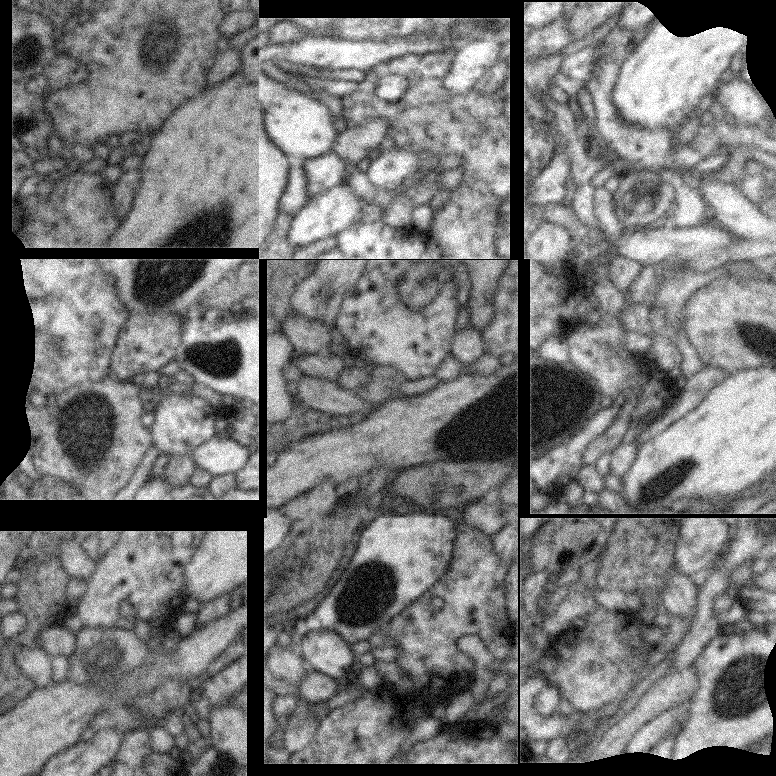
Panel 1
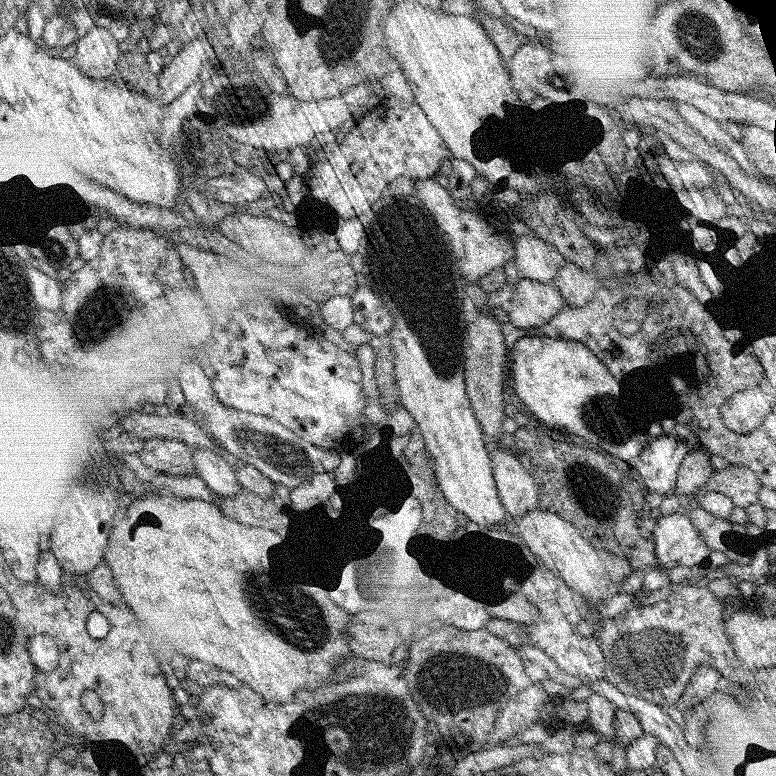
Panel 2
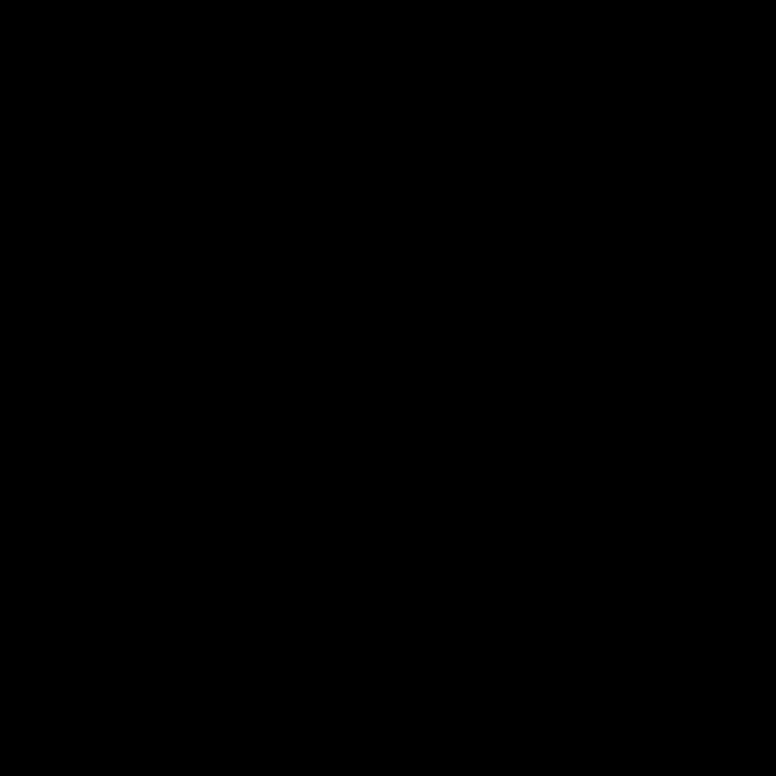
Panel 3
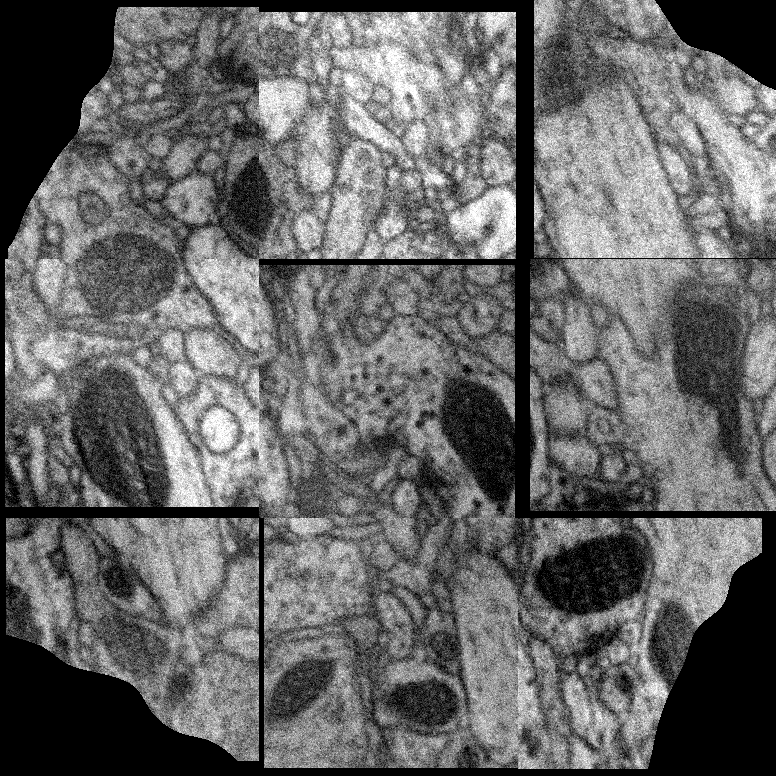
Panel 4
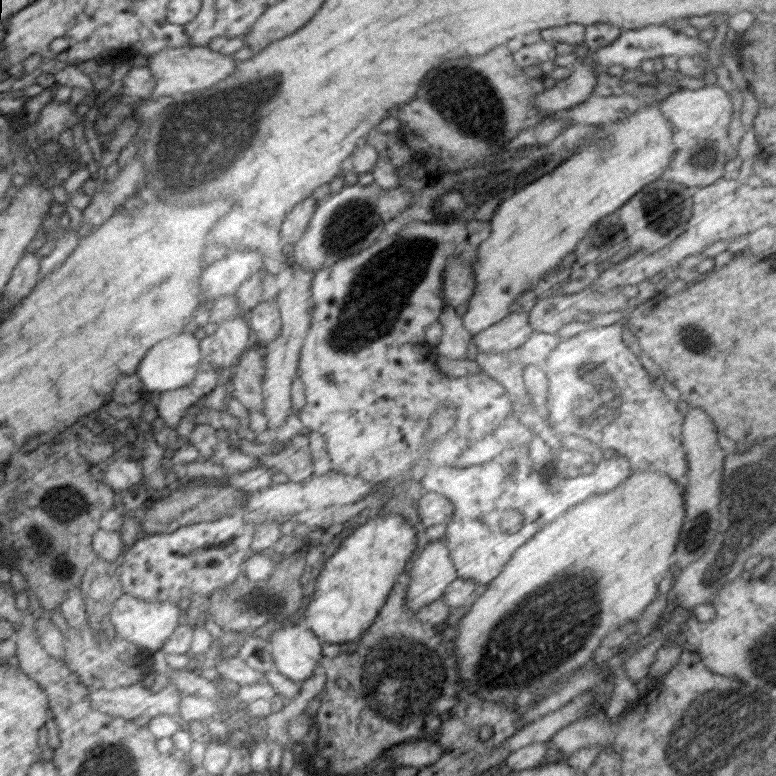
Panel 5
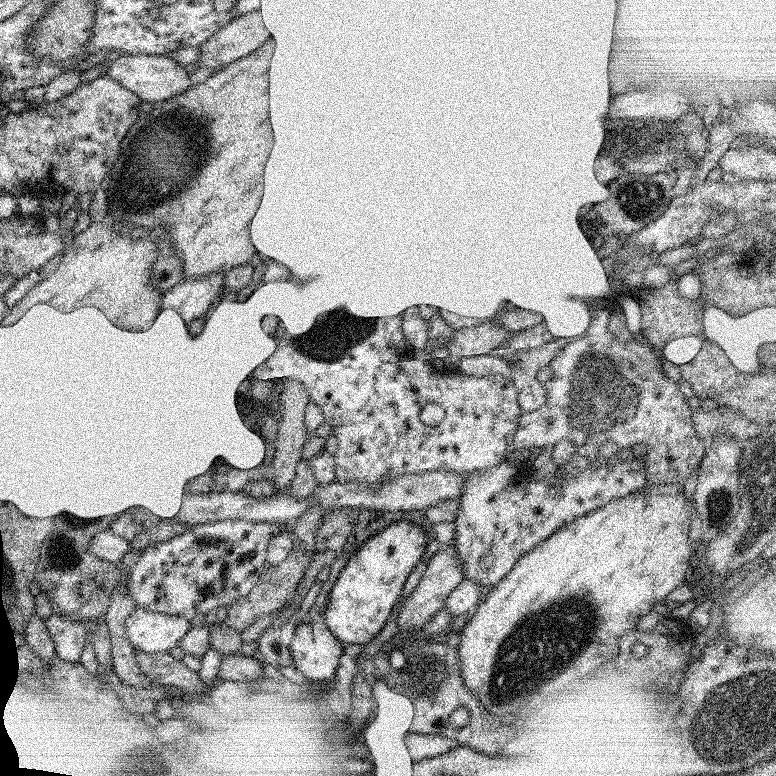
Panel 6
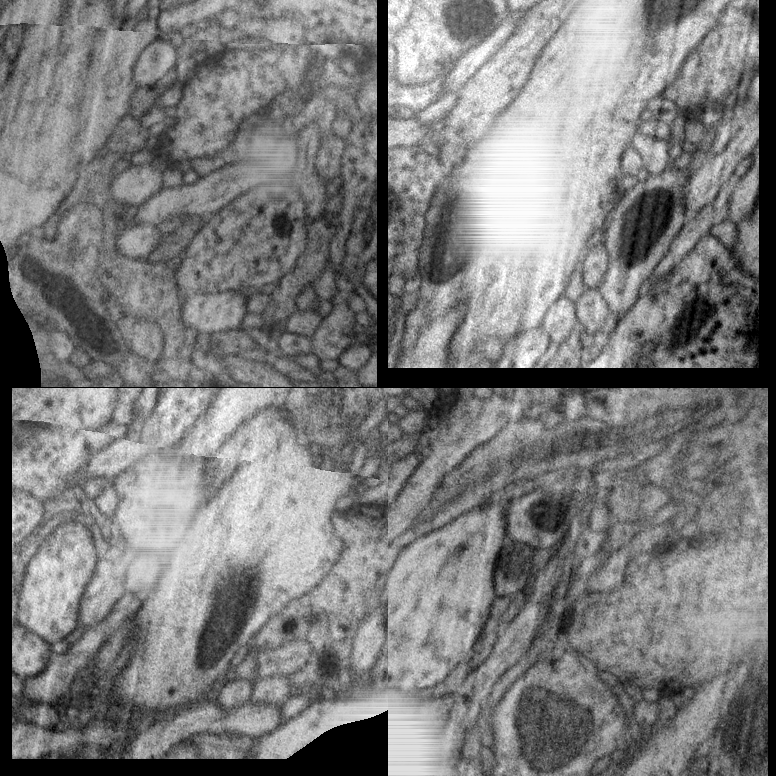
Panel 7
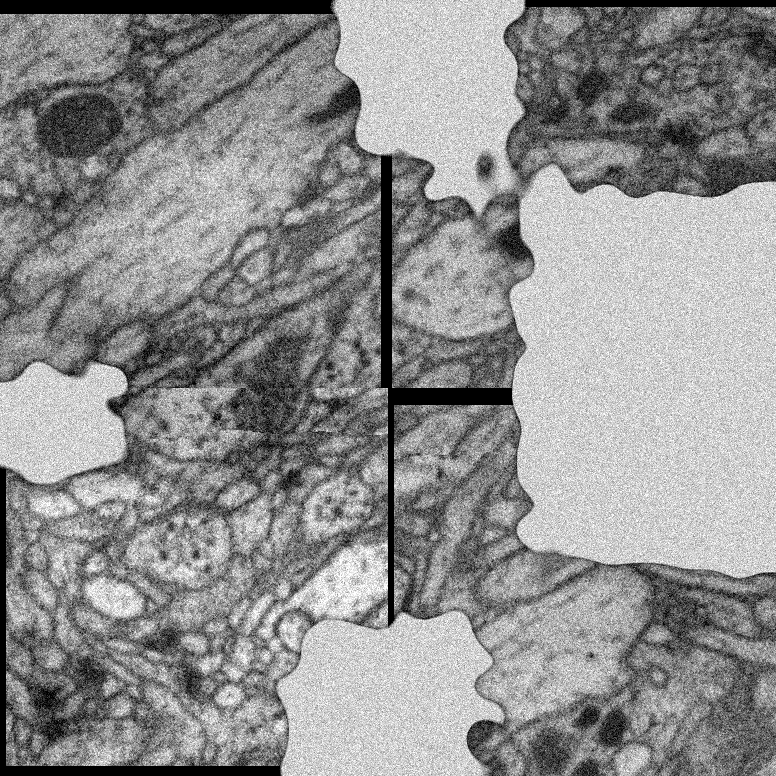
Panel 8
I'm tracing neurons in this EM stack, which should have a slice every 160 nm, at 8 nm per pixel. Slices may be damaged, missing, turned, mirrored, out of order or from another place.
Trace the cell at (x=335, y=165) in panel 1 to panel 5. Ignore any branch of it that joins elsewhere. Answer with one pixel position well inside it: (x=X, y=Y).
(x=293, y=228)

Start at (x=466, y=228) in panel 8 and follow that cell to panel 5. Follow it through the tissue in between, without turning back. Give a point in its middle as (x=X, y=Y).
(x=534, y=229)

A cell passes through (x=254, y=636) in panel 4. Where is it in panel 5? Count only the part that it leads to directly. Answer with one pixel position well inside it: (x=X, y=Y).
(x=700, y=435)

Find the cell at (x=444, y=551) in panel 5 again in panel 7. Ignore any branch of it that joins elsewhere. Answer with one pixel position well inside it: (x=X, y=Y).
(x=107, y=587)

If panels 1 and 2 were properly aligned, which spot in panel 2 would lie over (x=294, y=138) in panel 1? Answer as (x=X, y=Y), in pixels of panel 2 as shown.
(x=121, y=476)

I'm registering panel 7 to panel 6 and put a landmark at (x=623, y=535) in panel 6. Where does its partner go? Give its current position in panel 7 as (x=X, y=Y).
(x=248, y=447)

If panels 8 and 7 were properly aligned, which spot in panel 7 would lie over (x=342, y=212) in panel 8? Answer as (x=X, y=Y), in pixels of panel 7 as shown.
(x=651, y=195)

